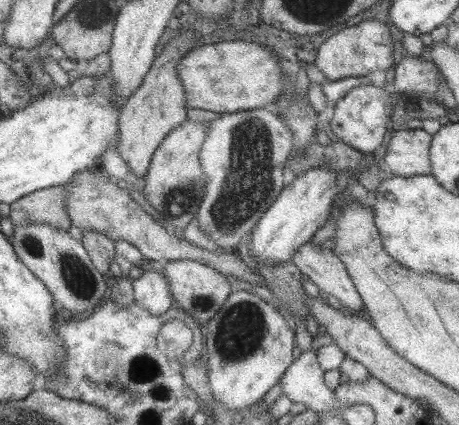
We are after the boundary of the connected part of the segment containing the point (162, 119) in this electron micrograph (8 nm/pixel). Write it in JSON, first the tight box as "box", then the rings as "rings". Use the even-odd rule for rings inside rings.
{"box":[117,31,194,177],"rings":[[[181,31],[177,37],[171,38],[154,56],[139,89],[120,111],[120,144],[117,149],[139,177],[146,175],[158,145],[185,119],[186,90],[178,76],[177,65],[188,51],[186,45],[191,45],[194,38],[193,31]]]}

